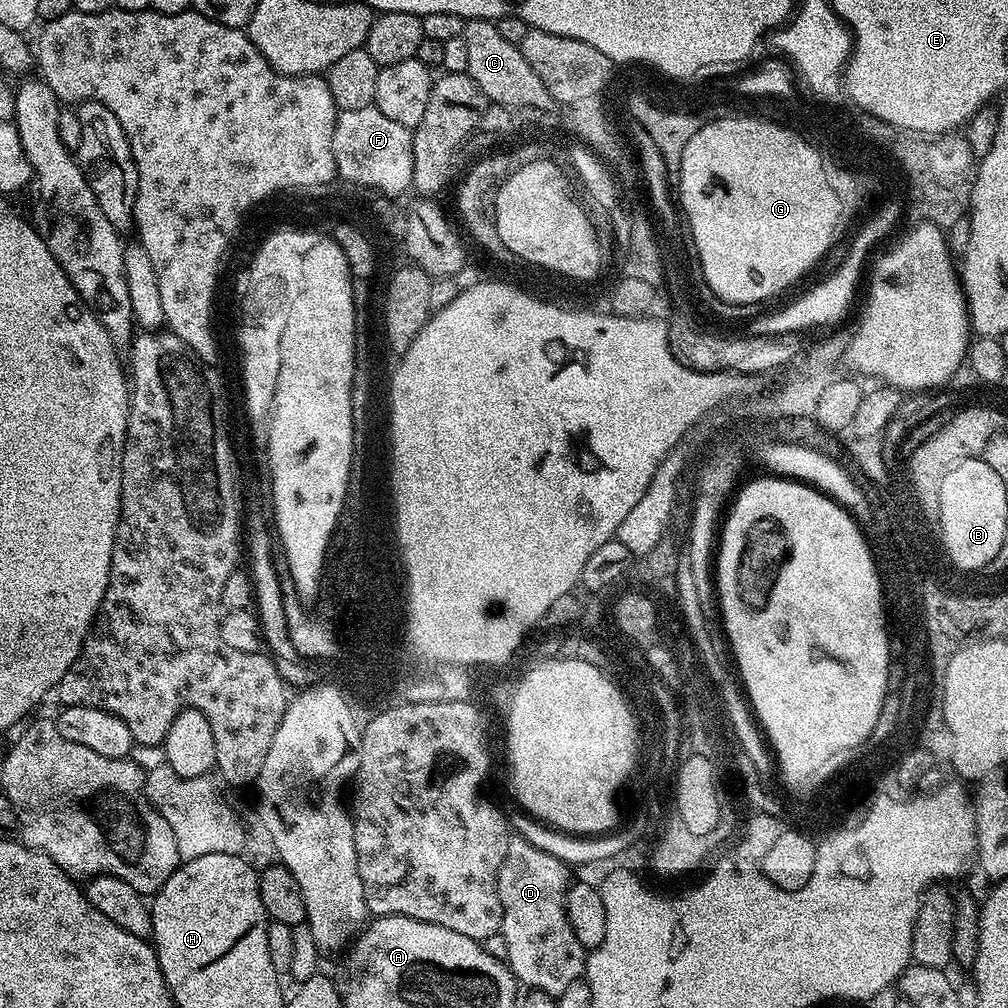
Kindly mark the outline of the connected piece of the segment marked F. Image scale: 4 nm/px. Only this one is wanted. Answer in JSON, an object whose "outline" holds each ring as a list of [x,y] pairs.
{"outline":[[[375,108],[340,112],[334,126],[334,156],[336,171],[341,181],[349,180],[362,188],[400,198],[413,187],[414,146],[413,129],[386,118]]]}

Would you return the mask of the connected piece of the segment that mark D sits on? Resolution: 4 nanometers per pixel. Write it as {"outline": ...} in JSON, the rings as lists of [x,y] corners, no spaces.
{"outline":[[[513,835],[509,839],[506,846],[506,858],[498,870],[498,898],[502,902],[502,926],[500,927],[499,935],[506,938],[506,963],[508,969],[512,971],[513,976],[525,989],[545,992],[554,997],[560,996],[562,990],[566,990],[566,986],[570,986],[570,982],[581,979],[586,972],[586,950],[582,946],[582,942],[578,942],[578,938],[574,938],[574,930],[570,930],[570,918],[566,918],[566,894],[570,883],[568,872],[570,872],[569,865],[565,864],[564,861],[554,858],[554,854],[546,854],[546,850],[538,850],[538,846],[534,846],[529,840],[523,840],[518,835]]]}

